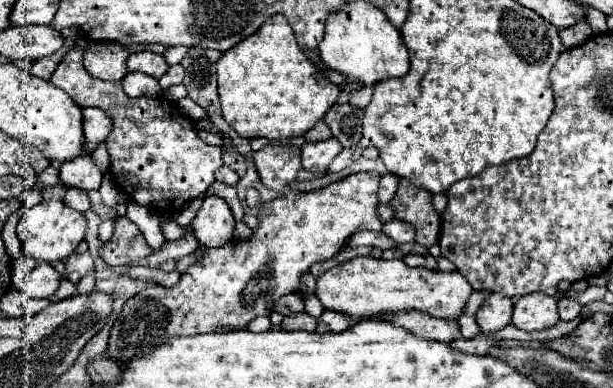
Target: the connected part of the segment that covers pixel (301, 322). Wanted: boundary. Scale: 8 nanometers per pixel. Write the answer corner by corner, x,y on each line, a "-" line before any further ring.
302,312
302,314
294,314
290,318
282,320
282,328
284,330
306,330
306,332
314,332
316,330
316,318

